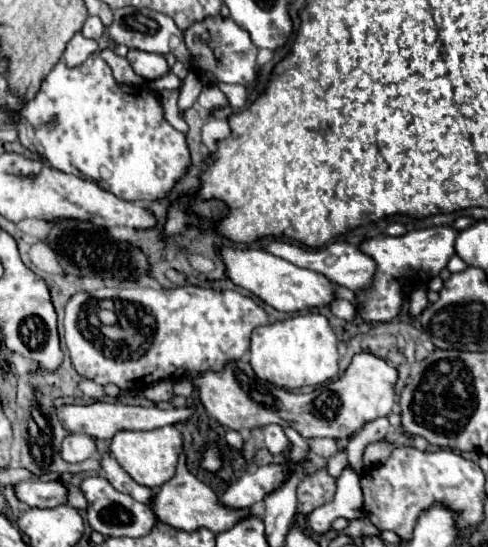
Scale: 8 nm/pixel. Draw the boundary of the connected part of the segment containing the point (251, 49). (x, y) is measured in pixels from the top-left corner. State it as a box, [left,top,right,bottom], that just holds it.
[185,17,257,83]

